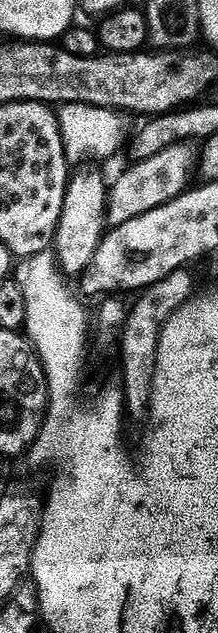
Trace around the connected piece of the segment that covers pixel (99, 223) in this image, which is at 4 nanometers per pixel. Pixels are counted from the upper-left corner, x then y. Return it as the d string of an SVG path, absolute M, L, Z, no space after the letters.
M88 169L75 172L70 180L70 185L66 189L64 211L61 213L55 237L54 249L58 263L68 277L78 277L86 273L108 229L107 182L104 183L100 174L86 170Z

